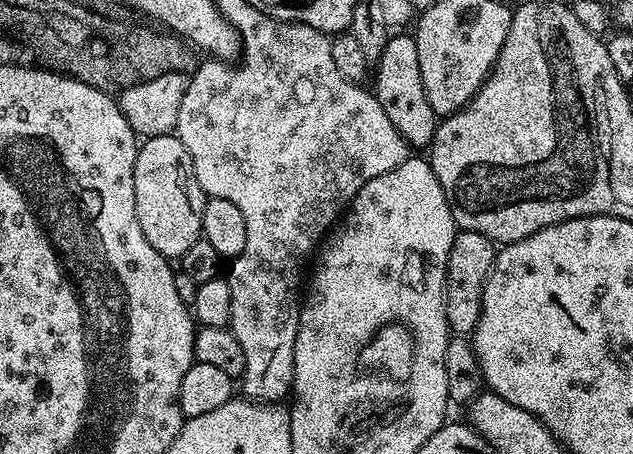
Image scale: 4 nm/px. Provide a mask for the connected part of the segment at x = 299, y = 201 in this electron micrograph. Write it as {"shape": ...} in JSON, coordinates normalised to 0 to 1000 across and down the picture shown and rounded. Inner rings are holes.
{"shape":[[[423,37],[409,59],[404,62],[403,75],[409,84],[393,84],[393,79],[384,84],[384,115],[381,121],[381,134],[376,139],[378,154],[365,154],[371,150],[360,150],[351,134],[346,132],[327,132],[327,139],[321,137],[319,143],[300,165],[295,200],[292,203],[292,220],[286,220],[286,247],[280,247],[280,273],[276,275],[276,295],[286,308],[286,317],[292,317],[292,335],[299,335],[299,344],[305,352],[305,379],[311,379],[311,405],[318,405],[322,430],[327,436],[354,436],[363,441],[368,449],[374,449],[376,463],[381,467],[381,476],[387,476],[387,555],[376,559],[371,570],[363,579],[365,604],[362,601],[362,619],[365,623],[365,641],[368,643],[368,687],[365,689],[365,707],[362,722],[374,740],[374,758],[381,758],[381,775],[387,775],[387,819],[381,835],[381,848],[384,848],[382,866],[389,870],[395,883],[408,885],[411,890],[434,890],[447,874],[461,866],[466,848],[466,804],[463,802],[463,767],[466,764],[466,751],[469,749],[469,714],[472,711],[472,676],[476,672],[476,621],[472,630],[472,610],[480,610],[482,595],[477,595],[477,586],[487,584],[488,570],[499,557],[501,544],[512,531],[513,518],[537,487],[539,474],[547,465],[548,456],[553,454],[555,443],[564,432],[567,416],[577,405],[583,405],[583,396],[589,396],[589,388],[602,388],[608,379],[615,379],[621,370],[627,370],[627,361],[633,361],[646,344],[646,324],[643,311],[633,302],[627,291],[627,282],[621,282],[619,269],[615,264],[615,256],[608,256],[608,238],[602,238],[602,229],[594,220],[591,205],[585,196],[578,198],[578,187],[566,181],[553,181],[545,167],[539,167],[539,159],[532,150],[532,141],[526,141],[526,115],[523,112],[523,84],[518,77],[507,73],[501,62],[488,62],[480,48],[439,48],[436,40]],[[355,207],[359,207],[359,264],[355,269],[343,269],[340,260],[346,256],[355,256]]]}

